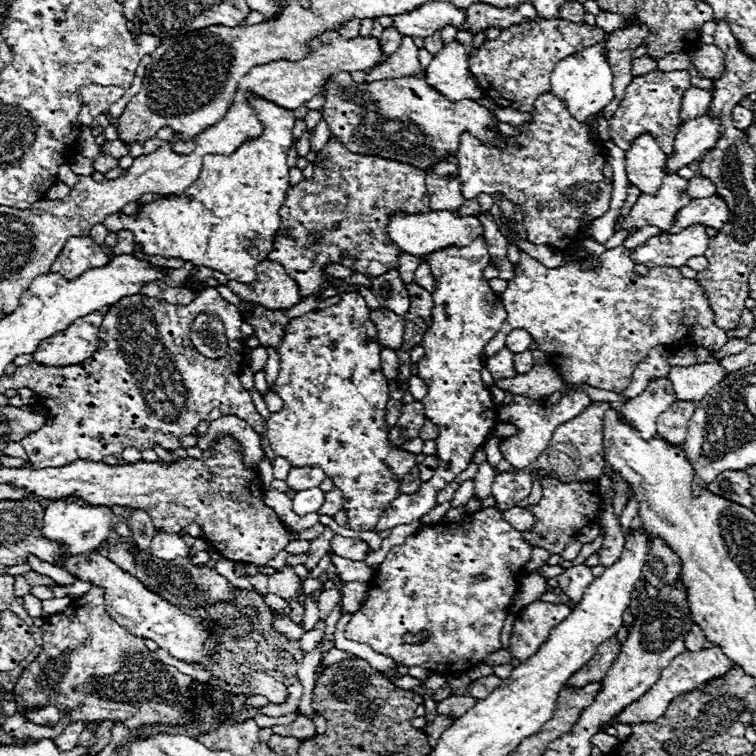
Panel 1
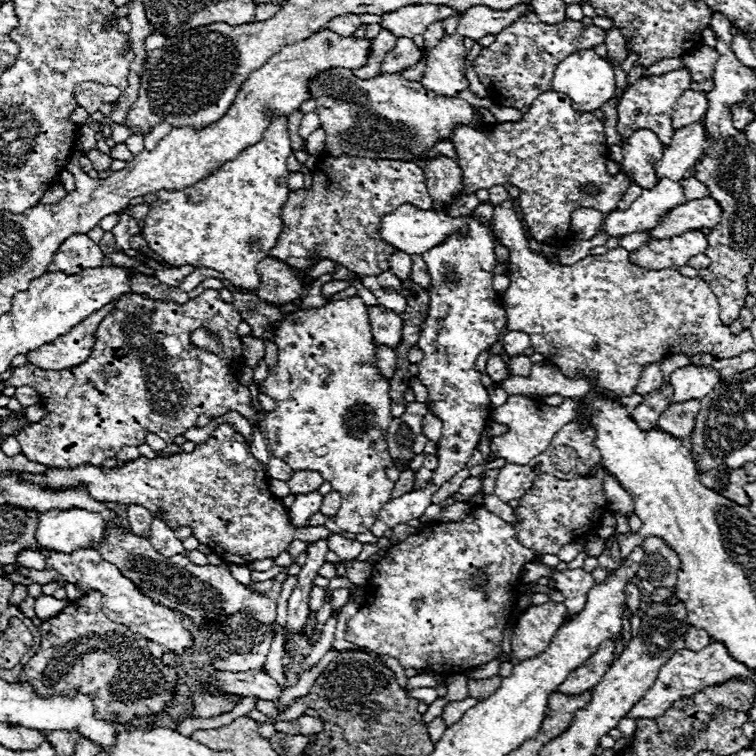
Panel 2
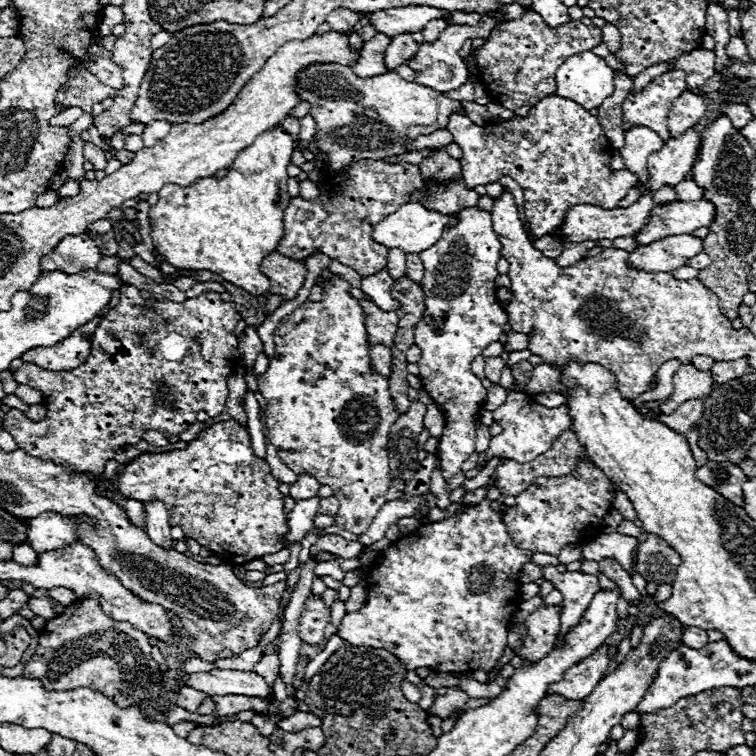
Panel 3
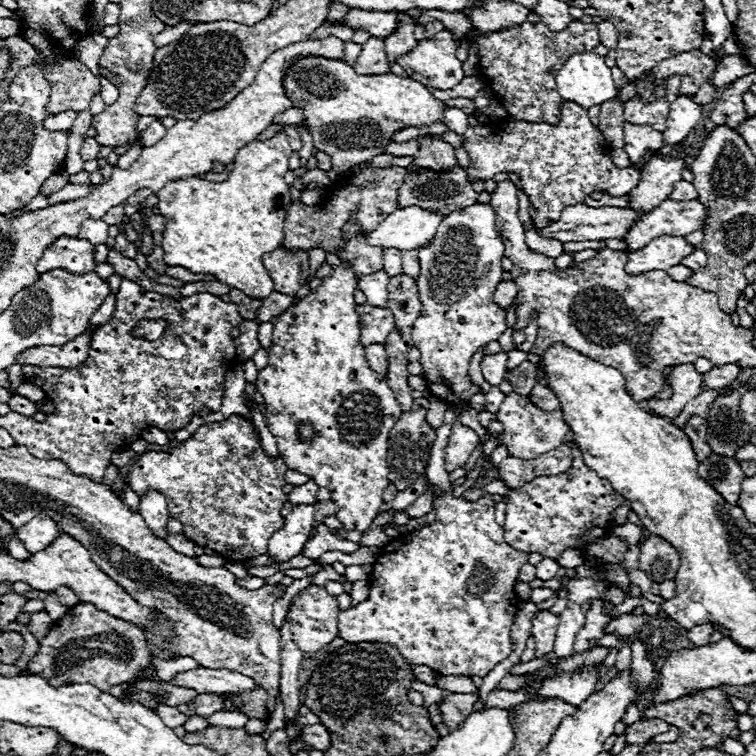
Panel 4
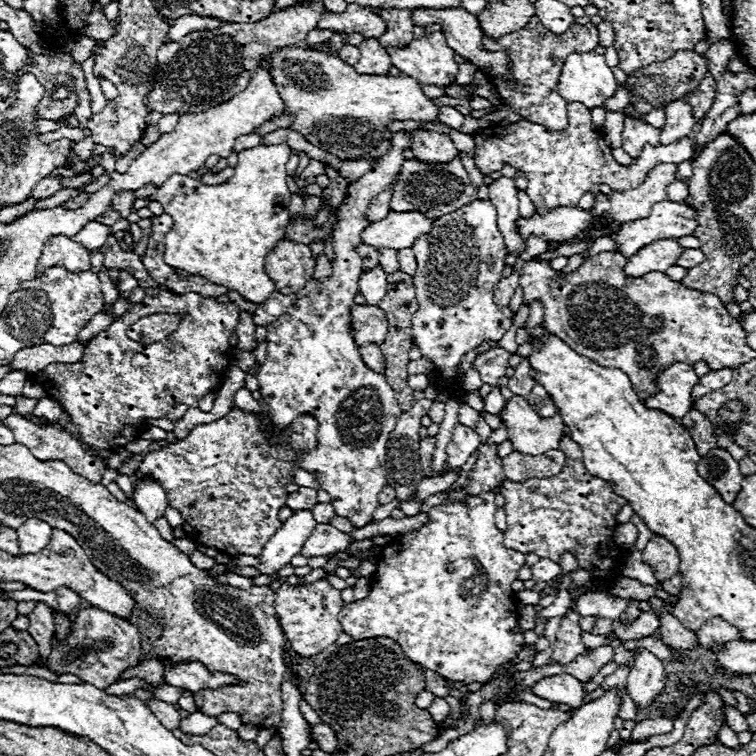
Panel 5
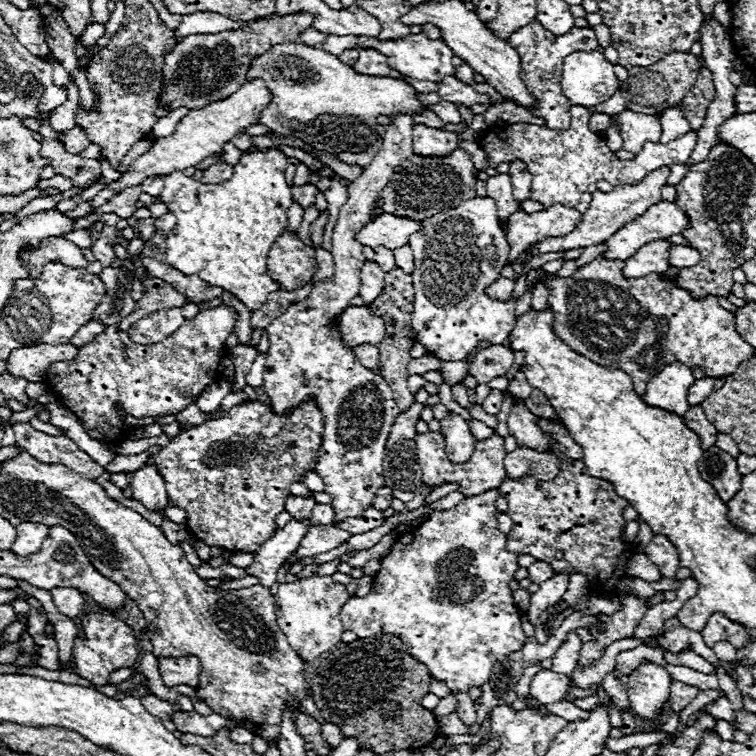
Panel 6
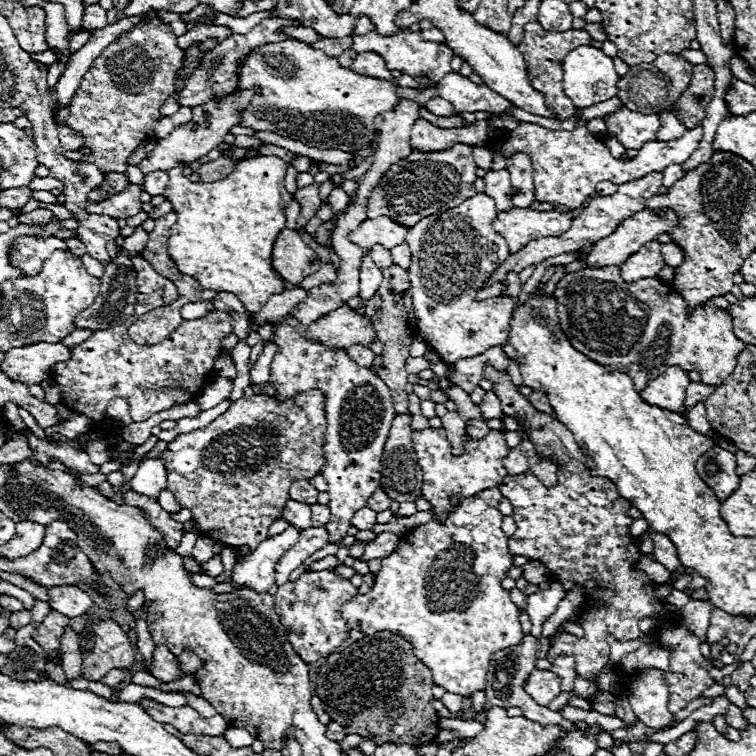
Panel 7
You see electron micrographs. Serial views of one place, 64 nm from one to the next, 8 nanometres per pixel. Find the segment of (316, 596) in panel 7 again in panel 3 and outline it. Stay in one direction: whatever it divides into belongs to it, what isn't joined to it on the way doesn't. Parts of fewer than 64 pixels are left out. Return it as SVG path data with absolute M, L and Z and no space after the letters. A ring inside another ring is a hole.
M310 592L306 598L306 608L300 616L300 626L298 626L300 640L310 646L320 644L322 640L326 640L324 628L328 622L330 622L330 608L324 604L322 598L316 598L314 592Z

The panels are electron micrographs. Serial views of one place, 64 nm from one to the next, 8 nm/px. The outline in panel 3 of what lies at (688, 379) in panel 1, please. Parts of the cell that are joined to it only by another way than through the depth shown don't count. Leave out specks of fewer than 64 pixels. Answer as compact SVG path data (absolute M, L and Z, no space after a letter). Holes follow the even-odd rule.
M682 364L672 378L674 384L674 394L670 396L670 400L666 400L664 404L660 404L658 412L660 414L672 414L676 412L676 408L692 398L700 398L700 396L708 396L712 392L712 374L702 372L698 368L694 368L692 364Z

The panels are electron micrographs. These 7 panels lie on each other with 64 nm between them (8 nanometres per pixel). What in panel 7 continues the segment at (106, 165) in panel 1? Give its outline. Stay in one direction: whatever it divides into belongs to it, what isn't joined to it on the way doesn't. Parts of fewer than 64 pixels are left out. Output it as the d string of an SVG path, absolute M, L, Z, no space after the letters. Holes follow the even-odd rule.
M58 126L58 140L64 150L76 150L78 146L82 146L82 136L66 126Z

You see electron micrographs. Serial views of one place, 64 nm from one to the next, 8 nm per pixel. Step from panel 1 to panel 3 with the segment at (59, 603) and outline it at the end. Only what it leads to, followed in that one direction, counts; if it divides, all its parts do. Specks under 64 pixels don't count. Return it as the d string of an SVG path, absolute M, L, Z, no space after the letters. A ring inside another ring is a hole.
M44 596L44 598L30 598L28 600L28 606L34 614L38 616L44 616L46 620L50 620L54 616L54 610L52 610L52 604L50 604L50 598Z

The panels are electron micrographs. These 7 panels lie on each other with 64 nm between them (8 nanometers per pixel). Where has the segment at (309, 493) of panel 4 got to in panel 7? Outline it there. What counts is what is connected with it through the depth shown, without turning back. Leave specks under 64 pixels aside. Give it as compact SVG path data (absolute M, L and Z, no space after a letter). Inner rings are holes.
M288 500L288 504L284 506L284 512L282 512L282 518L298 530L306 530L312 526L310 504L300 504L296 500Z

